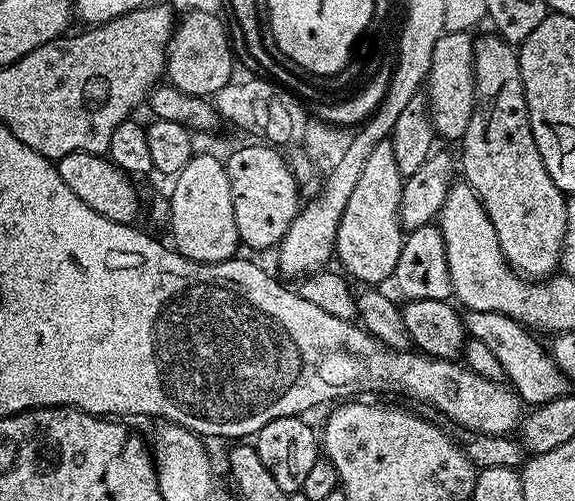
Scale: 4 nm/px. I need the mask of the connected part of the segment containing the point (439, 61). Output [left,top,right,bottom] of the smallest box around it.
[426,32,476,144]

